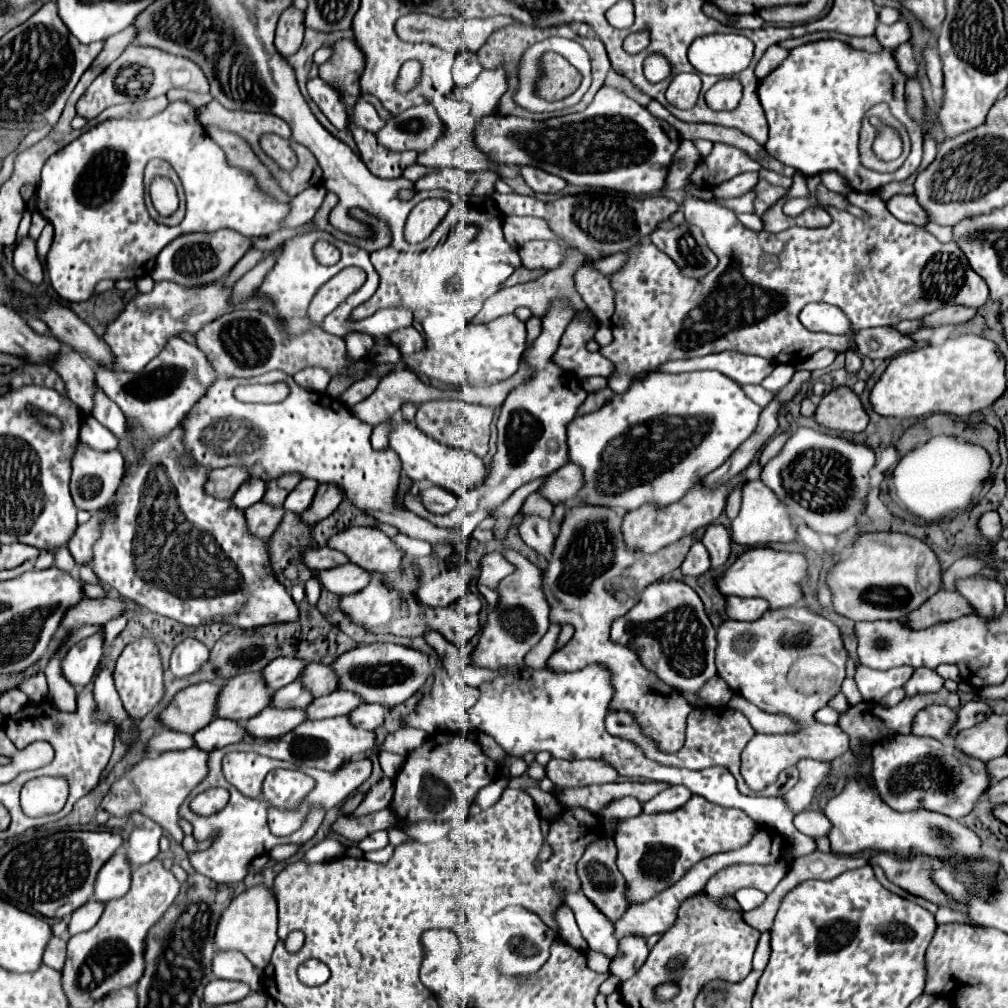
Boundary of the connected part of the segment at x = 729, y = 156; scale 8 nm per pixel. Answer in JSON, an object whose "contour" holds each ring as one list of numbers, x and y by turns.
{"contour":[[714,143,710,155,696,161,696,167,690,173,688,181,694,187,698,185,700,189,714,189,744,171,760,171,760,163,756,163,746,155,746,151,738,147]]}

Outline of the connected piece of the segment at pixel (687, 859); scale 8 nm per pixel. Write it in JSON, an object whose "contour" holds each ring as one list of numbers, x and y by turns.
{"contour":[[692,795,680,809,666,813,640,813,618,823,618,867,628,883,630,903,642,903,674,885,692,865,714,853,738,849,752,837,756,823,744,811,716,807,700,795]]}

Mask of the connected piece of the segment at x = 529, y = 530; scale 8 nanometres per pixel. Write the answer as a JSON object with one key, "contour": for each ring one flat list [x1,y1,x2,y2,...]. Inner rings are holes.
{"contour":[[526,517,520,527,520,537,522,541,534,549,538,555,544,555,546,559,552,555,552,549,554,549,554,531,550,527,550,521,548,519,542,519,542,517]]}

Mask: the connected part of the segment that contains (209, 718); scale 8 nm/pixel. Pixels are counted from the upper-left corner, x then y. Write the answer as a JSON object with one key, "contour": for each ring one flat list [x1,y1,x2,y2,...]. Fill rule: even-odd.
{"contour":[[198,683,174,697,160,719,168,729,196,733,216,719,222,683]]}

